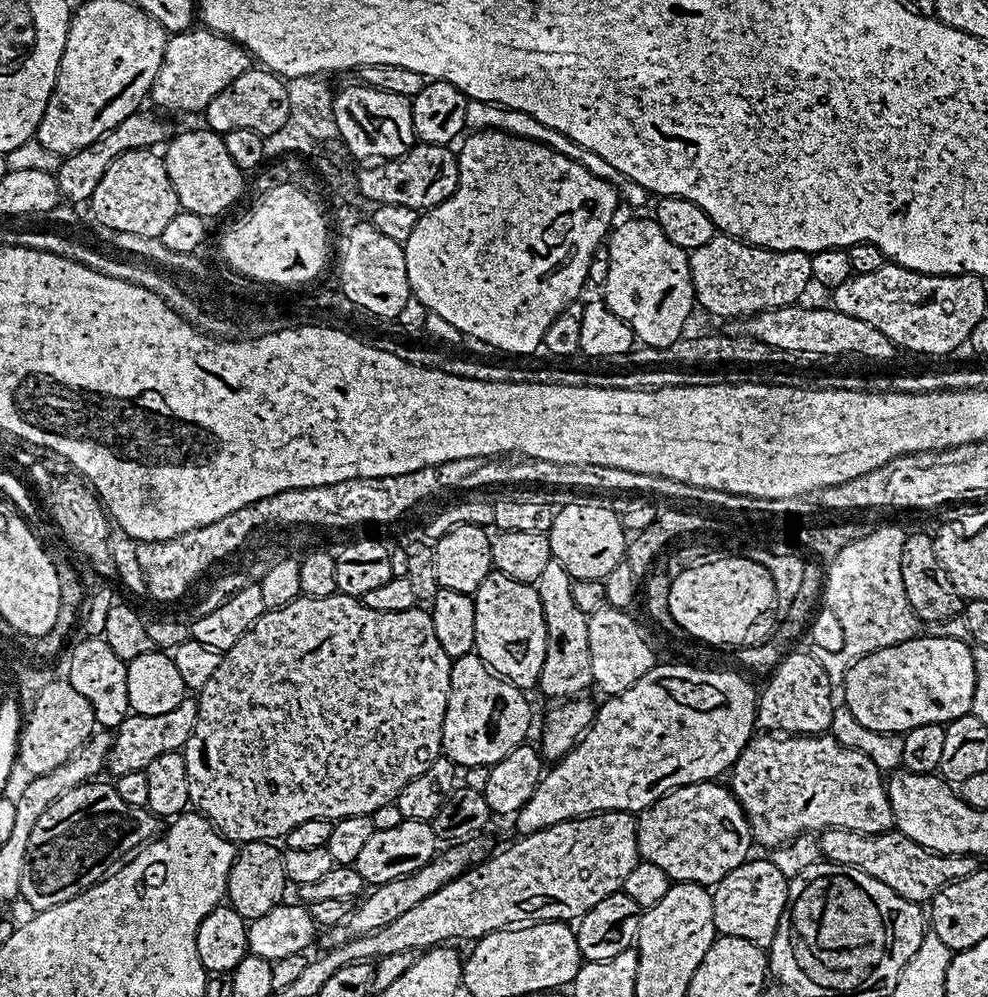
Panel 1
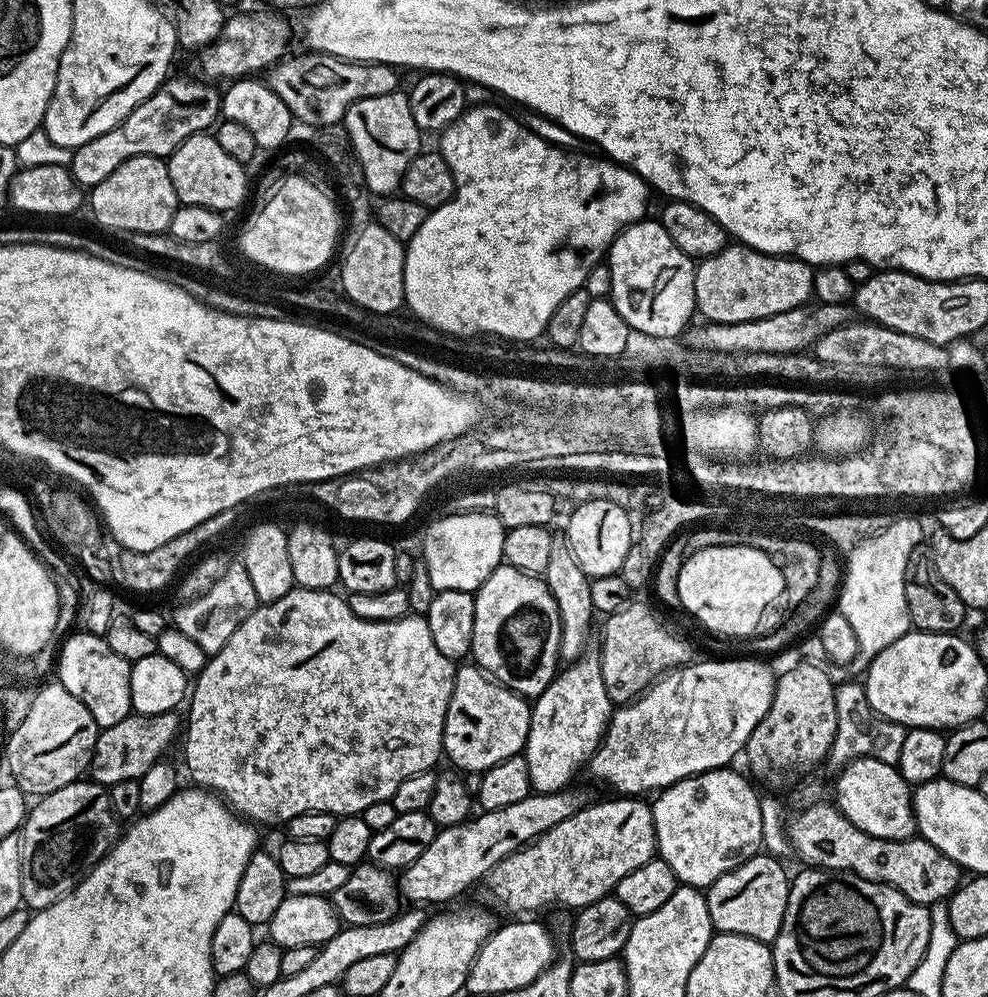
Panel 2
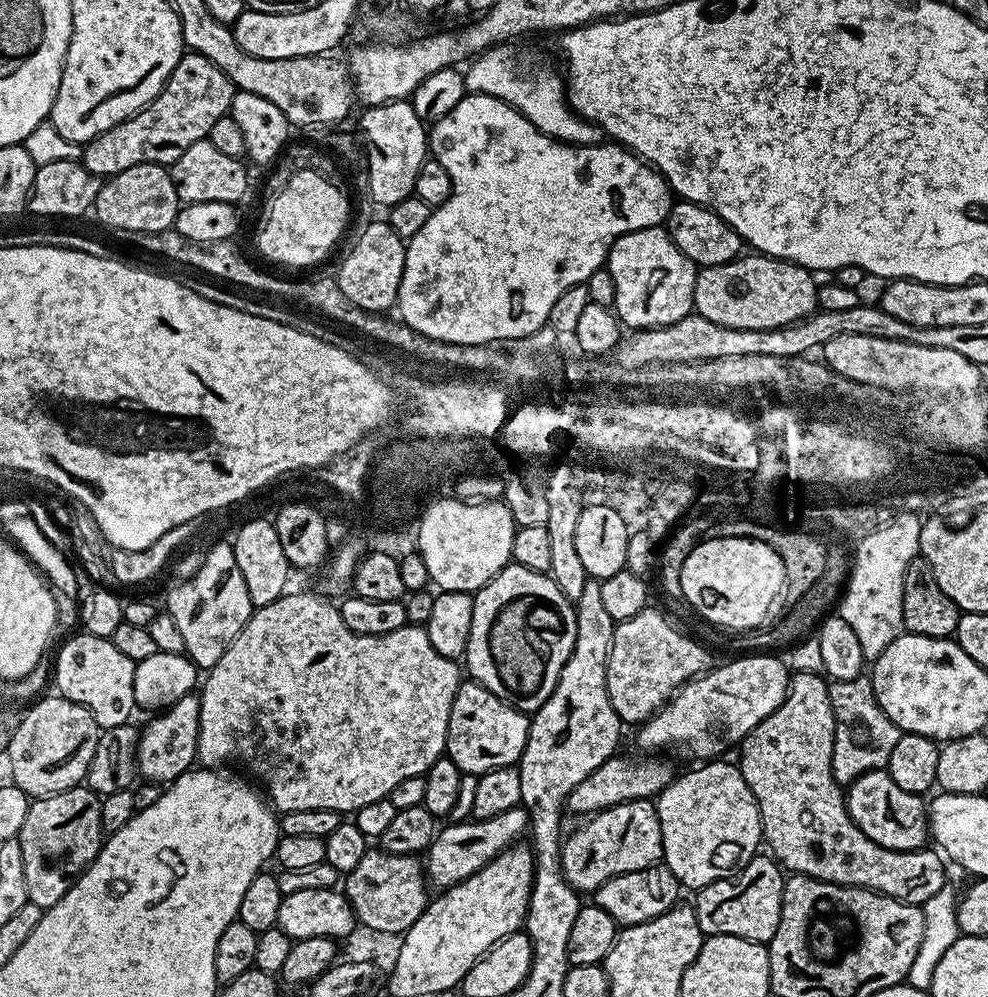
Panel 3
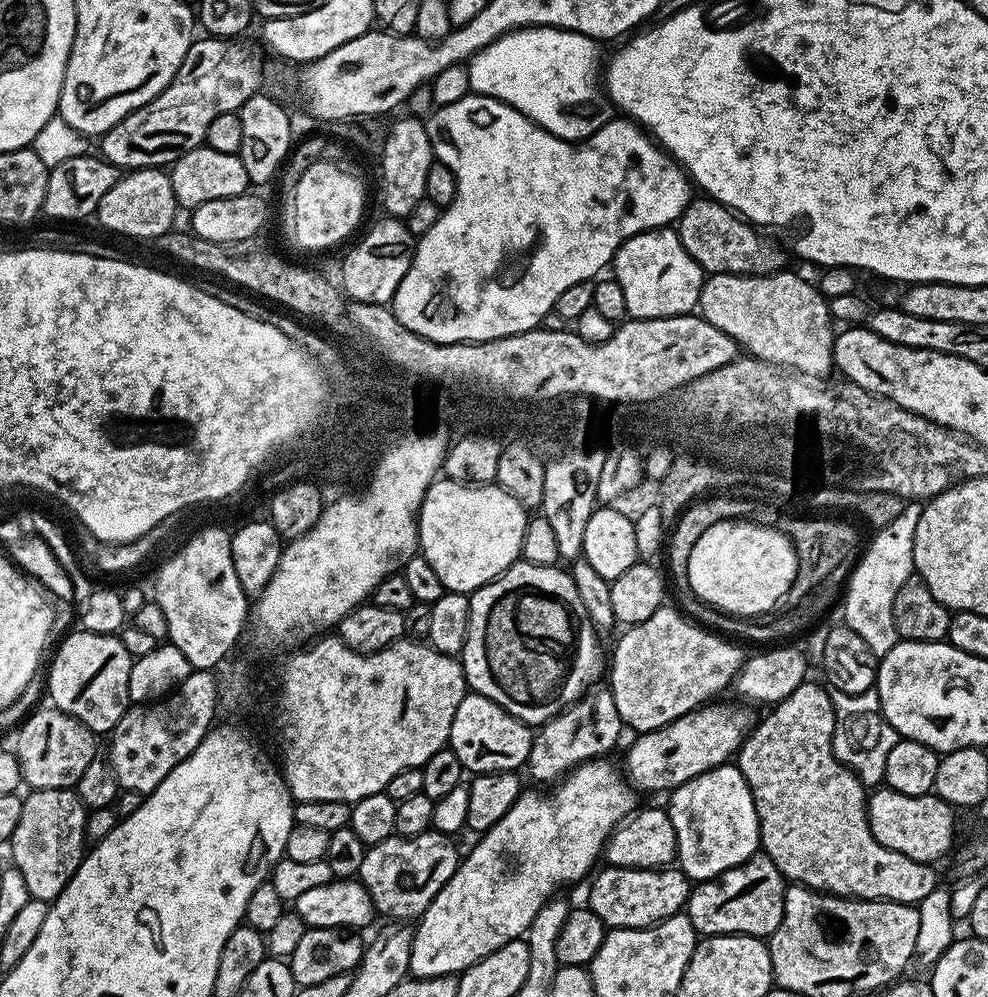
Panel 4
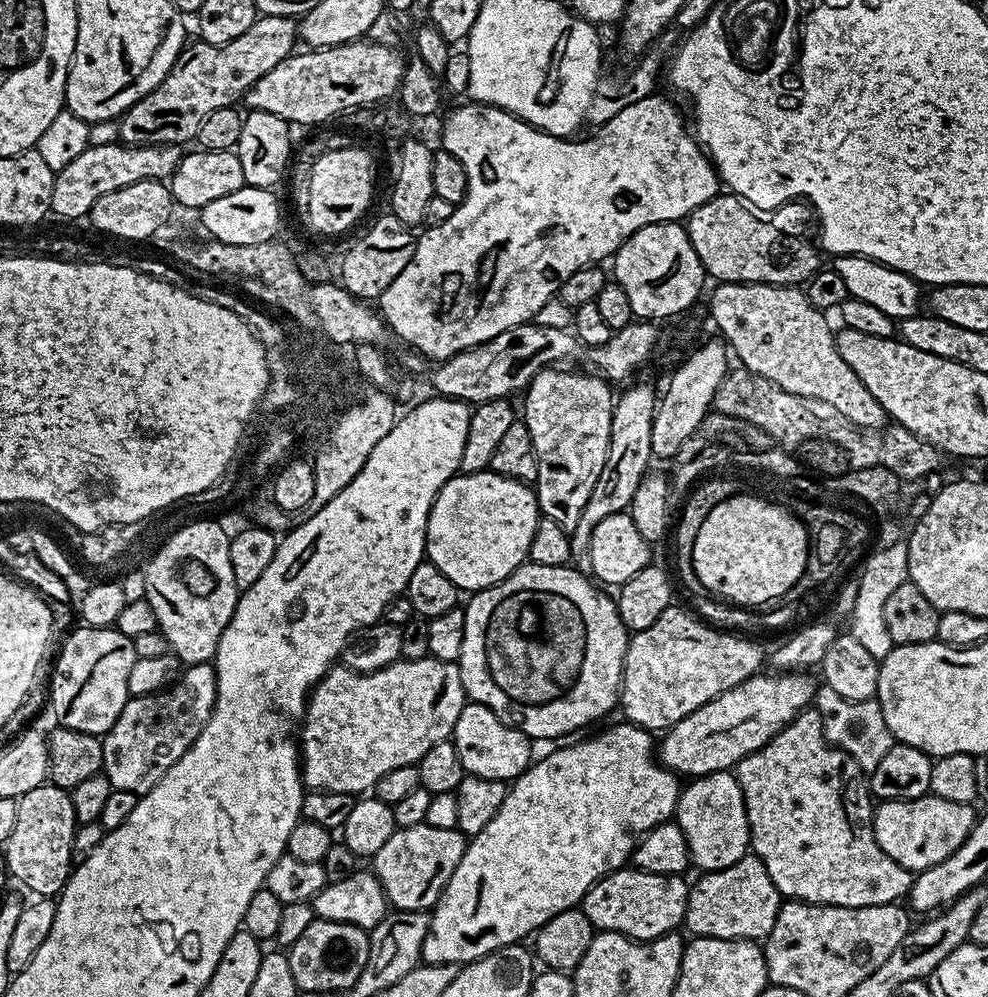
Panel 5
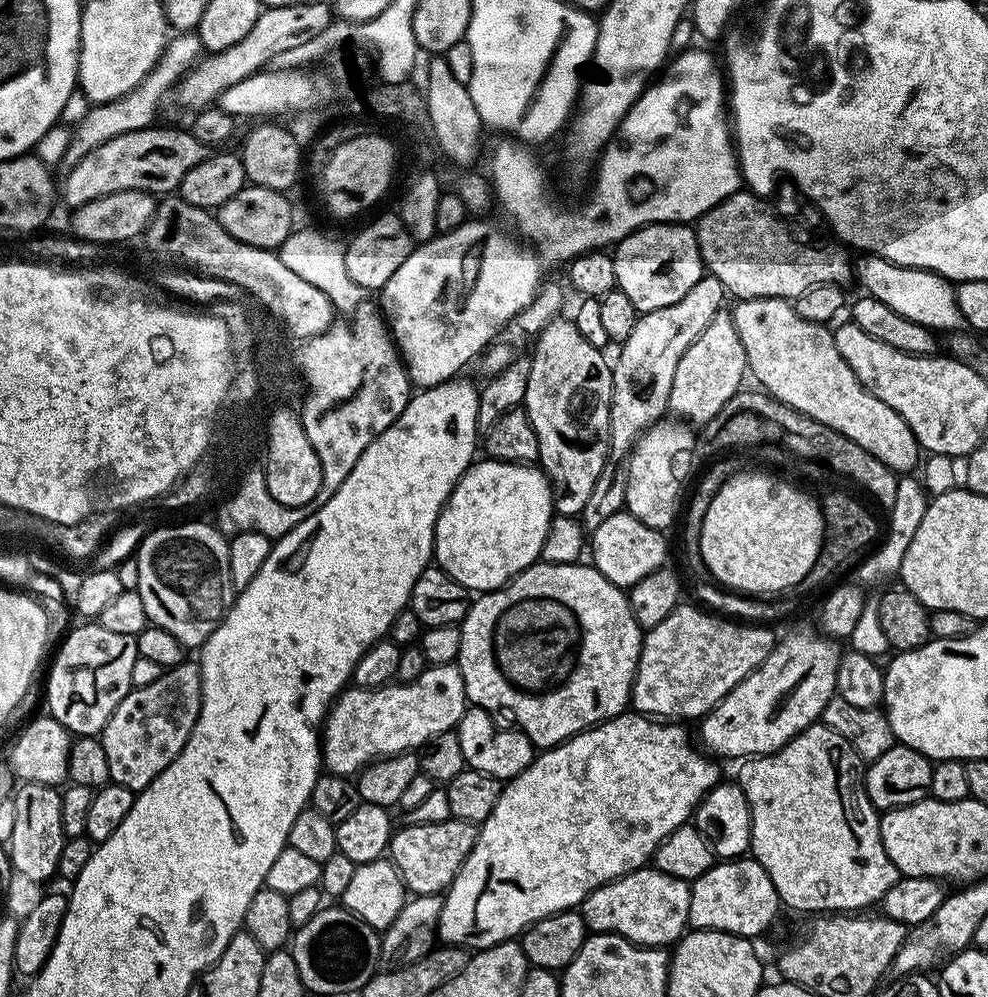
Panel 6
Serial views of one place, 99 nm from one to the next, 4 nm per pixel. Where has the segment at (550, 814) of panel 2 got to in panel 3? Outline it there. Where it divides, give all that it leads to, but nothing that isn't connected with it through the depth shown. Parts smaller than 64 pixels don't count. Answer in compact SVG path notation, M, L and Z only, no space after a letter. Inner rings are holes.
M617 754L611 756L590 778L578 782L574 790L568 795L567 811L584 812L583 814L595 814L604 808L613 808L616 804L623 804L625 800L647 800L655 798L663 792L666 785L674 779L672 764L668 760L660 760L656 754L635 754L636 756L623 756ZM511 808L506 814L494 814L494 818L485 820L467 819L455 821L444 825L437 831L431 846L424 856L425 875L429 883L439 889L452 887L460 881L464 881L482 866L486 866L498 854L513 847L520 835L527 833L530 828L530 817L527 808Z

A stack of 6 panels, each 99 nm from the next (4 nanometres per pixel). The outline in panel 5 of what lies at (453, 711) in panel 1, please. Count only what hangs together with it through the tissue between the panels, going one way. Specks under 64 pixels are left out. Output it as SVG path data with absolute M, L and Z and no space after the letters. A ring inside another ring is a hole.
M465 703L450 739L456 745L458 758L462 758L465 773L470 776L511 782L527 770L533 759L529 736L502 723L484 704Z

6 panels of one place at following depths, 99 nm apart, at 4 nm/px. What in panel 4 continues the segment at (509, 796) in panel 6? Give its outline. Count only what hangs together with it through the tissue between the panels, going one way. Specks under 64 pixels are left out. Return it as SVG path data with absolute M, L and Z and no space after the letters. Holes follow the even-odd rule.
M608 758L588 760L573 768L549 791L553 791L549 796L521 791L514 806L506 810L502 822L494 822L494 826L477 839L480 841L469 850L468 856L466 852L450 882L438 890L434 902L430 902L415 925L408 967L415 979L456 976L482 958L494 954L494 950L506 946L506 942L521 939L527 933L530 922L534 922L534 914L538 914L548 900L564 890L560 888L578 883L597 867L596 859L601 859L612 831L638 808L636 789L628 785L617 765L615 768L610 761Z

